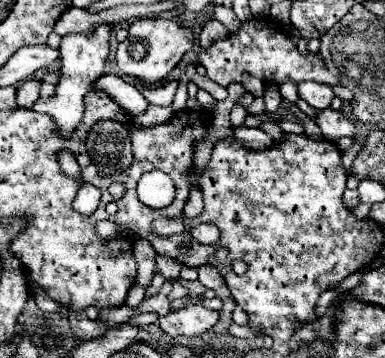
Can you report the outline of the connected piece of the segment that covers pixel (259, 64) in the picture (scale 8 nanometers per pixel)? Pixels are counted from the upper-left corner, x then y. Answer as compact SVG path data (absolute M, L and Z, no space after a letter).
M253 18L251 24L241 24L237 34L231 34L223 40L217 40L211 48L199 52L199 64L207 70L207 76L221 84L229 86L229 82L241 82L241 74L247 70L255 78L279 86L281 82L303 82L303 80L315 80L321 84L339 84L337 76L331 74L319 54L301 56L297 52L297 46L281 32L277 30L269 20Z

